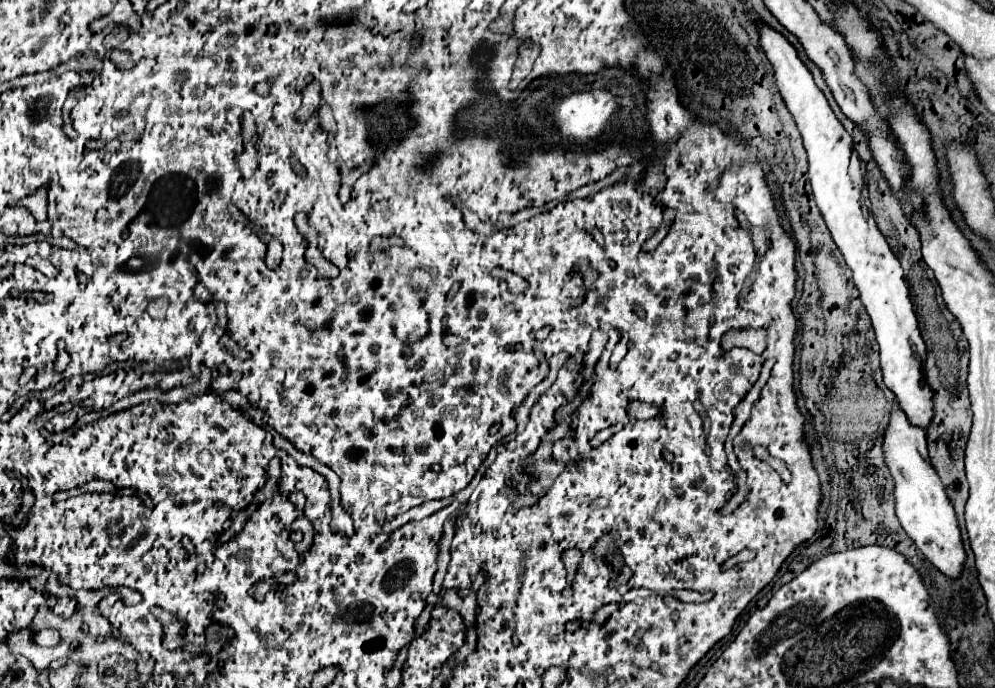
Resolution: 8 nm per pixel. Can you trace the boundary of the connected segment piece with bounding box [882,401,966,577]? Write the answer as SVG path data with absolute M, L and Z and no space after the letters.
M894 401L890 409L890 421L882 439L882 453L886 467L896 485L894 497L896 497L896 517L900 525L934 567L938 567L948 577L958 577L966 553L962 547L954 509L946 497L944 485L936 469L930 465L930 457L926 449L926 431L918 425L910 425L898 401Z

